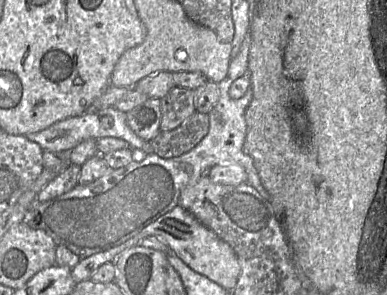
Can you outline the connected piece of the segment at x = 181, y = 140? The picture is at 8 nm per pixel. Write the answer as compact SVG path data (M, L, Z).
M196 111L179 127L160 131L152 139L151 147L159 157L169 159L192 150L209 131L209 114Z

